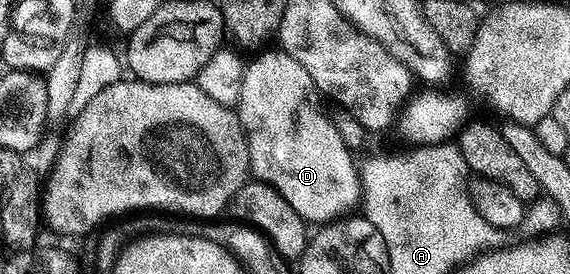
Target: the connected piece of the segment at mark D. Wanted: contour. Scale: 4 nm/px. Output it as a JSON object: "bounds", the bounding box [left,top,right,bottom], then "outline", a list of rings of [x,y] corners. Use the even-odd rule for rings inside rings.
{"bounds":[234,47,362,223],"outline":[[[273,47],[273,49],[265,48],[263,51],[257,52],[253,61],[249,60],[244,67],[244,74],[242,75],[242,91],[238,95],[238,103],[234,106],[238,119],[240,120],[240,126],[244,129],[244,139],[248,143],[248,164],[251,172],[254,174],[257,182],[264,182],[270,187],[276,189],[277,193],[281,195],[282,199],[290,203],[294,211],[298,213],[301,219],[305,223],[327,223],[343,218],[345,215],[351,214],[352,209],[357,208],[358,202],[362,197],[362,177],[358,172],[358,165],[352,162],[352,153],[348,150],[348,145],[344,142],[344,137],[340,134],[340,129],[323,113],[320,109],[315,109],[314,106],[308,102],[307,89],[313,88],[310,75],[306,75],[306,67],[302,67],[302,63],[298,63],[298,59],[294,59],[289,53],[284,52],[279,47]]]}

